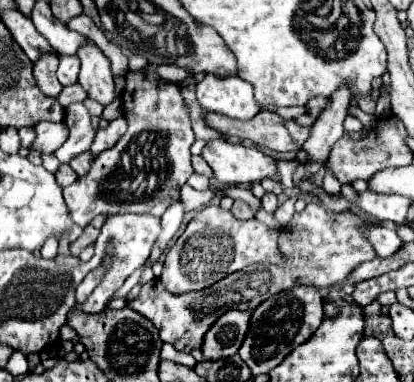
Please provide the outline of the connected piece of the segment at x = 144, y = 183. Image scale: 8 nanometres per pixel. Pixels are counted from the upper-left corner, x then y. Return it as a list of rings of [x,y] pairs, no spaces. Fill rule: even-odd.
[[[152,67],[128,71],[122,113],[128,121],[126,135],[112,149],[94,157],[90,171],[64,189],[70,217],[80,227],[86,227],[96,215],[148,213],[160,219],[180,199],[182,185],[194,173],[190,163],[194,131],[178,85],[160,79]]]

